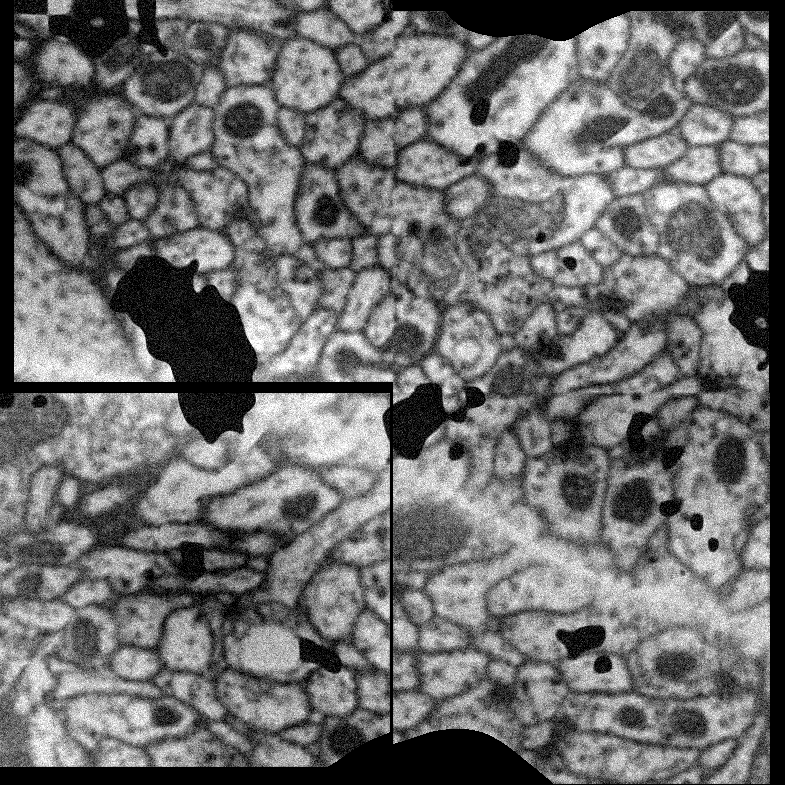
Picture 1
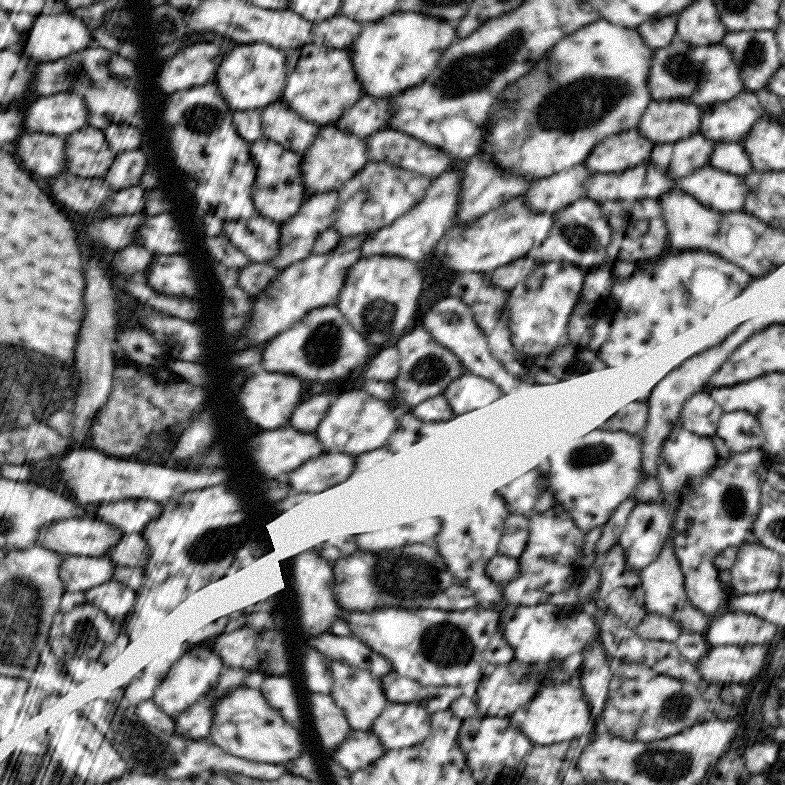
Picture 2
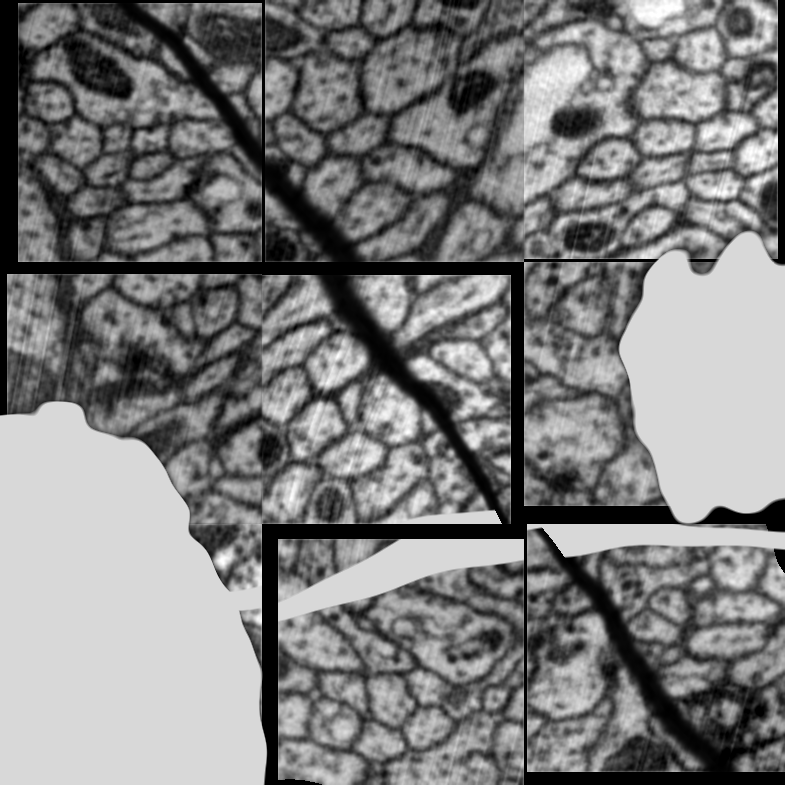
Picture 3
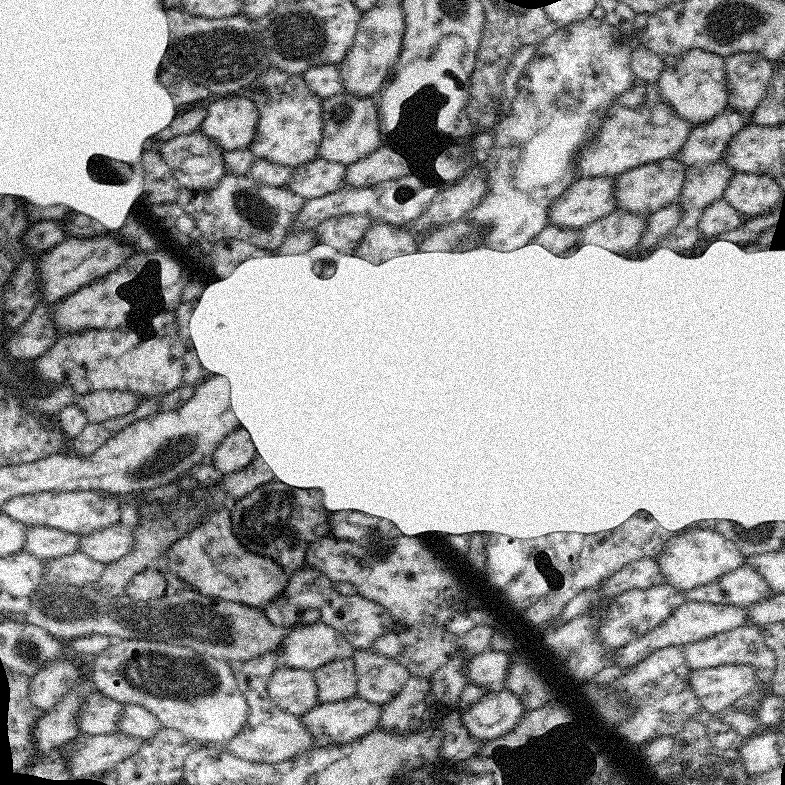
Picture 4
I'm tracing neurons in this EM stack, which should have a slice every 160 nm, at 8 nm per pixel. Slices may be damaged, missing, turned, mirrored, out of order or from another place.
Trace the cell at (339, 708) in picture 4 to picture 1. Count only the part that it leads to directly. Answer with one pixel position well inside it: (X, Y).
(403, 711)

